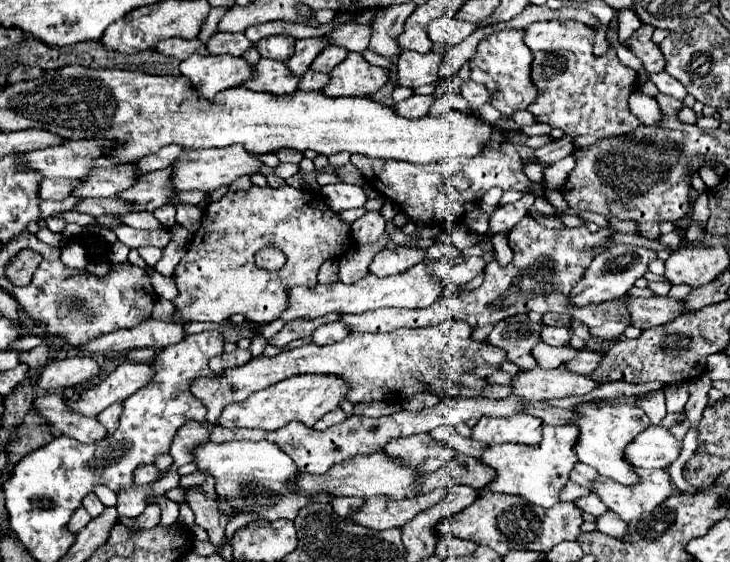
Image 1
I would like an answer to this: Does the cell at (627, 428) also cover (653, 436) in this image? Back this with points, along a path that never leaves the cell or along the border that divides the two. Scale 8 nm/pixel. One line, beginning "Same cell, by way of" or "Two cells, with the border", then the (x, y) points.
Two cells, with the border (627, 457), (625, 450), (628, 448), (628, 445), (631, 445), (632, 441), (635, 441), (635, 438), (640, 436), (640, 433), (653, 426)

